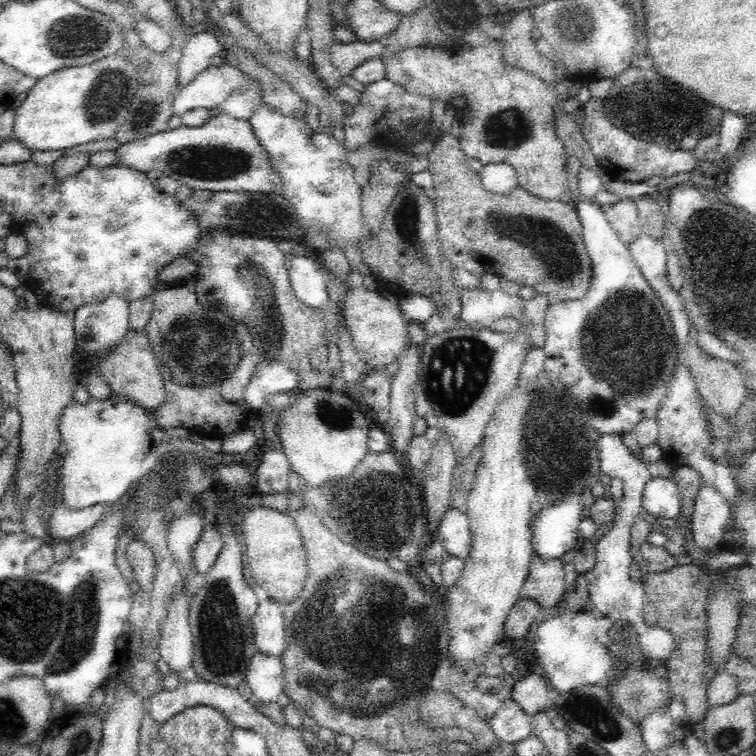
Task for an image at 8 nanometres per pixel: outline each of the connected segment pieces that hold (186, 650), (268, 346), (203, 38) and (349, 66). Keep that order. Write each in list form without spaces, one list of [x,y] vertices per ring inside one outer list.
[[[184,593],[175,596],[168,608],[167,617],[161,628],[158,643],[160,659],[168,664],[170,670],[181,673],[182,670],[192,666],[194,643],[189,625],[190,597]]]
[[[224,229],[202,232],[196,248],[186,254],[199,264],[198,272],[195,274],[195,294],[198,302],[214,320],[222,322],[224,326],[232,326],[236,338],[242,342],[244,352],[236,368],[220,387],[221,395],[226,402],[246,405],[243,398],[246,386],[262,360],[281,360],[293,368],[299,374],[297,390],[318,388],[322,385],[331,387],[330,379],[333,379],[333,376],[314,372],[309,357],[310,351],[316,346],[328,344],[329,339],[325,336],[331,331],[324,322],[323,311],[300,302],[293,293],[288,280],[288,270],[284,265],[284,254],[272,239],[230,234]]]
[[[210,32],[194,33],[190,39],[186,41],[184,48],[182,48],[182,56],[178,66],[178,83],[180,88],[184,87],[194,80],[198,74],[201,74],[206,68],[209,68],[212,57],[223,54],[223,44],[219,41],[219,37]]]
[[[336,41],[330,49],[332,65],[340,72],[342,77],[351,75],[352,72],[370,58],[380,57],[386,53],[383,41],[352,41],[340,43]]]

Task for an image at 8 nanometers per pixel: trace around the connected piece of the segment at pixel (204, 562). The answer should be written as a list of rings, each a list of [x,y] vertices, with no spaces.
[[[212,526],[205,528],[196,543],[192,563],[196,572],[206,575],[224,548],[222,535]]]

